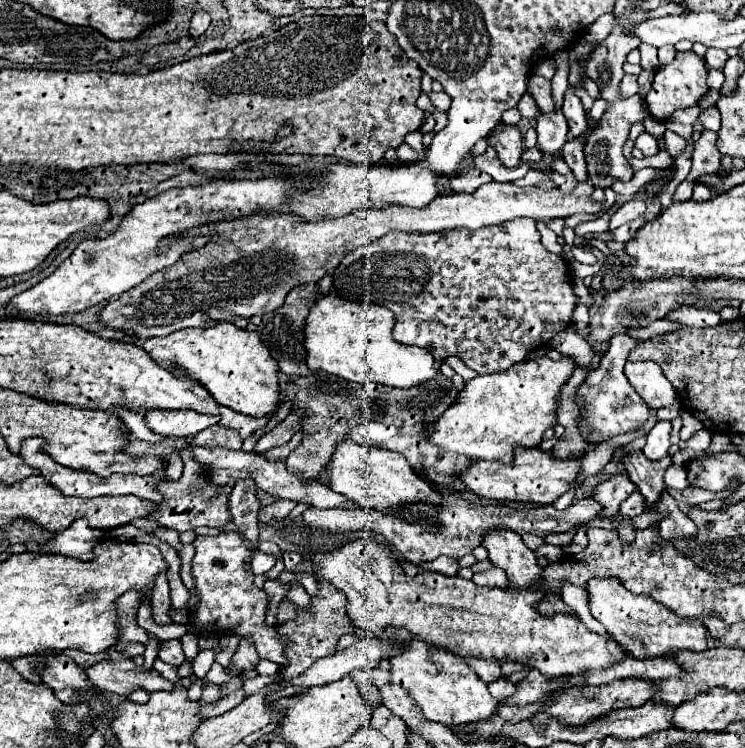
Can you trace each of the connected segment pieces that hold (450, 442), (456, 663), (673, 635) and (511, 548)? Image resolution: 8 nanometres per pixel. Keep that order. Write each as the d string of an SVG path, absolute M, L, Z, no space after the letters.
M538 357L538 359L524 360L512 365L504 373L474 377L466 381L464 389L460 391L458 399L440 415L434 423L426 423L422 433L424 439L432 445L438 445L442 449L460 453L470 457L472 461L500 461L506 463L514 457L516 447L536 447L542 441L542 435L548 427L556 425L556 399L560 387L568 381L572 375L576 363L570 357L564 357L560 361L552 361L550 357Z
M410 641L400 657L390 659L390 681L400 685L420 707L428 721L438 721L448 727L464 727L488 719L498 701L488 693L486 683L460 657L446 649L428 649L424 641Z
M592 579L588 583L588 597L592 615L636 659L662 657L680 649L706 651L708 647L708 629L702 621L692 621L692 617L676 617L672 609L656 603L654 599L628 593L618 579Z
M496 529L488 533L488 537L482 537L482 545L488 549L492 563L508 573L510 583L526 587L540 579L542 567L538 567L534 551L528 549L512 529Z

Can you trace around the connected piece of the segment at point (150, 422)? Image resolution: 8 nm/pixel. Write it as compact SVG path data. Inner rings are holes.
M148 411L144 417L146 425L164 437L192 437L198 431L214 425L220 421L220 417L214 415L202 415L196 411Z

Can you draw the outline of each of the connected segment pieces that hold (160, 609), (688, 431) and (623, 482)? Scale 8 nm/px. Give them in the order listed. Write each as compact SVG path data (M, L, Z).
M160 571L156 575L156 583L152 589L152 617L158 625L170 625L170 587L168 587L168 571Z
M682 411L682 428L680 430L680 439L684 441L684 439L688 439L690 435L693 435L696 431L704 428L704 425L696 420L690 411Z
M614 475L596 487L594 499L602 505L602 515L612 517L620 511L622 501L628 499L634 489L636 485L628 479L628 475Z

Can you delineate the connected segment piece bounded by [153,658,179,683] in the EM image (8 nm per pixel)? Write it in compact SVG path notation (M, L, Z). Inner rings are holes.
M156 658L153 668L160 673L162 677L171 681L172 683L176 683L179 680L177 671L178 667L171 666L167 663L164 663L159 658Z

